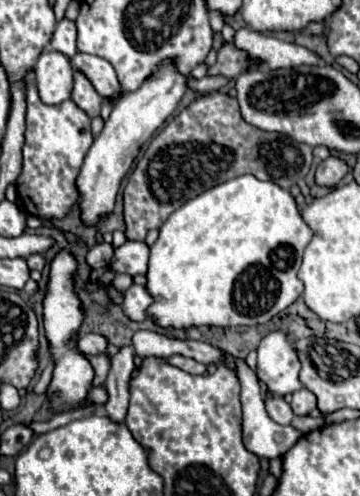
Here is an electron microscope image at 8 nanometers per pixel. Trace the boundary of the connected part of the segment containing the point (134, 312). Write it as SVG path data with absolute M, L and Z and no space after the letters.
M133 284L127 292L125 292L125 300L123 300L123 310L127 312L127 316L135 322L141 322L147 318L147 308L155 302L155 298L147 292L145 286Z

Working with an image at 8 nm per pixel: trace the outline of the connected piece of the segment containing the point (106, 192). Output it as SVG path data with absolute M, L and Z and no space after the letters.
M167 58L159 62L155 74L151 74L135 92L127 92L117 98L111 116L107 118L101 134L95 138L93 146L89 148L85 156L85 164L77 178L85 224L97 224L103 214L109 214L113 210L115 196L119 192L119 184L123 176L131 168L143 142L147 142L157 132L157 128L173 114L173 110L177 108L177 104L187 92L187 80L189 76L183 76L177 70L175 60Z

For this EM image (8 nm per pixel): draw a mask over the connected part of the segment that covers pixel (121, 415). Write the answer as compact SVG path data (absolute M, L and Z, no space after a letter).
M121 346L115 356L111 356L111 368L107 374L107 392L109 400L105 404L105 412L109 418L115 422L125 420L125 410L129 406L129 380L131 372L135 368L133 364L133 348L131 346Z

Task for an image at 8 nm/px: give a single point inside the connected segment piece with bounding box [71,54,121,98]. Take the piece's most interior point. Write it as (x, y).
(102, 75)

